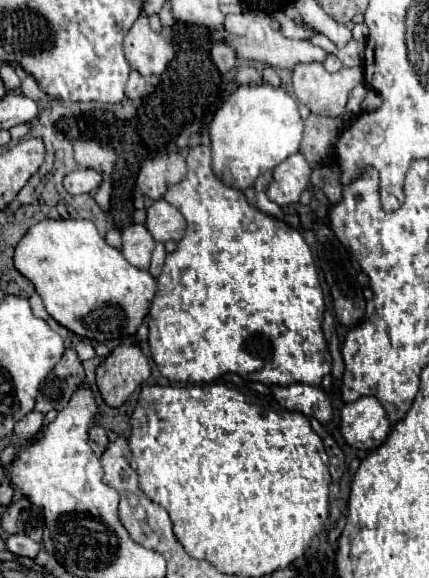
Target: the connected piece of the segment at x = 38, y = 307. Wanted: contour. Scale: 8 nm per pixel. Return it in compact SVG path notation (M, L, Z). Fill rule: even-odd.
M33 294L33 296L29 298L29 304L31 304L31 308L33 308L33 314L35 314L35 316L39 316L39 318L43 318L43 320L47 320L47 318L49 318L49 314L47 314L47 310L45 310L43 300L41 300L41 296L39 296L39 294Z

